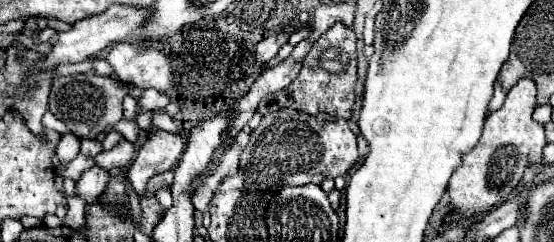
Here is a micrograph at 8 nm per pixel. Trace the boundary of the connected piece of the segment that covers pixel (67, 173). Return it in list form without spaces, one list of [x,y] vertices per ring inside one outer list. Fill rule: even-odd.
[[[77,155],[69,165],[57,165],[57,173],[63,177],[63,179],[79,179],[81,177],[81,173],[83,171],[87,171],[87,169],[91,169],[95,165],[95,161],[93,161],[93,157],[85,157],[85,155]]]

